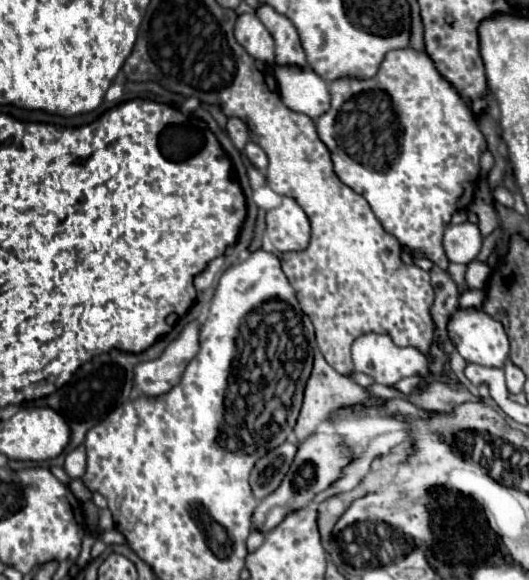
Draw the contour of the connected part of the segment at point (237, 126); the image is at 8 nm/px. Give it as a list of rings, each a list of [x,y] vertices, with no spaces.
[[[230,117],[230,119],[228,119],[228,125],[226,125],[226,131],[228,131],[228,137],[234,141],[236,149],[242,151],[244,145],[248,143],[248,131],[246,131],[246,125],[244,125],[238,117]]]

